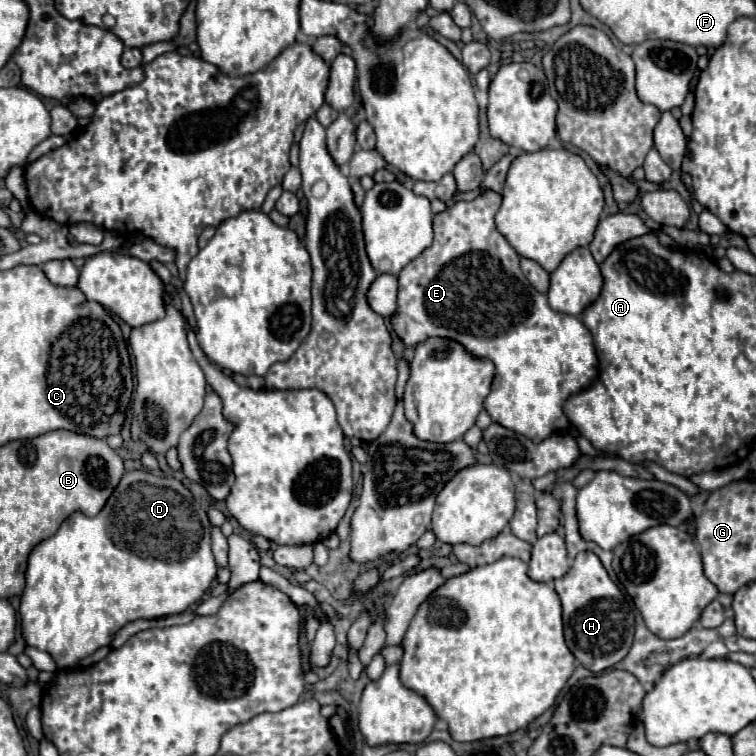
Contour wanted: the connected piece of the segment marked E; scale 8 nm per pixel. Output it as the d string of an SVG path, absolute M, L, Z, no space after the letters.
M485 191L473 201L457 201L447 211L435 215L433 245L399 273L399 309L391 323L405 345L417 345L427 337L451 337L463 343L469 353L491 359L495 365L493 395L485 399L484 409L495 423L539 443L553 433L569 429L563 403L569 395L593 385L599 375L599 359L595 355L593 337L583 321L575 315L553 311L547 297L521 273L517 251L495 227L495 213L499 207L501 195Z

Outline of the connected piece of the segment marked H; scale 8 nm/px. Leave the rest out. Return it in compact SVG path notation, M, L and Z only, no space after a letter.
M593 551L577 553L573 567L555 581L555 591L563 605L567 647L577 651L573 655L583 667L593 673L601 673L619 663L629 653L635 633L633 611Z

